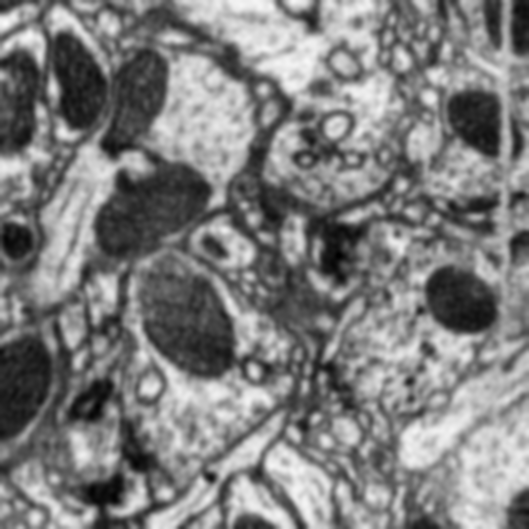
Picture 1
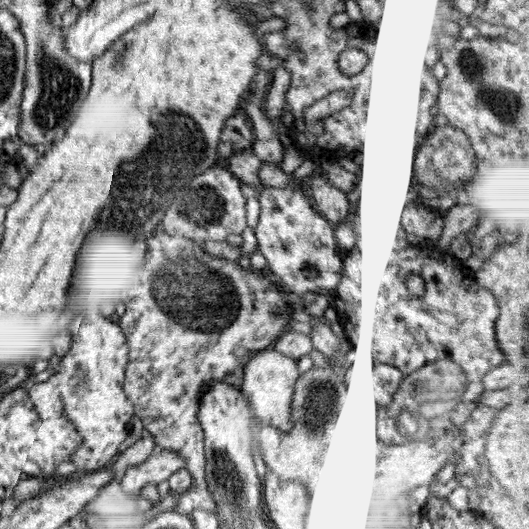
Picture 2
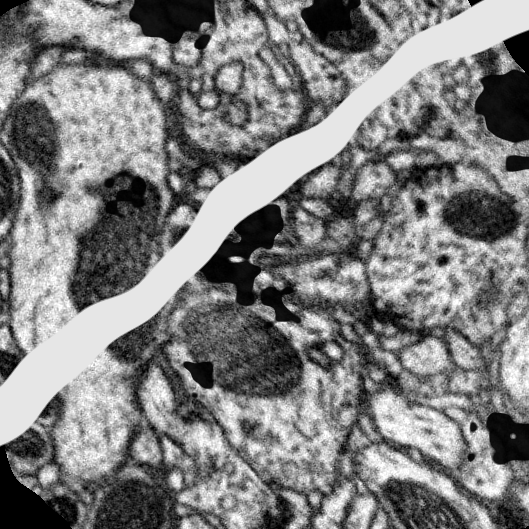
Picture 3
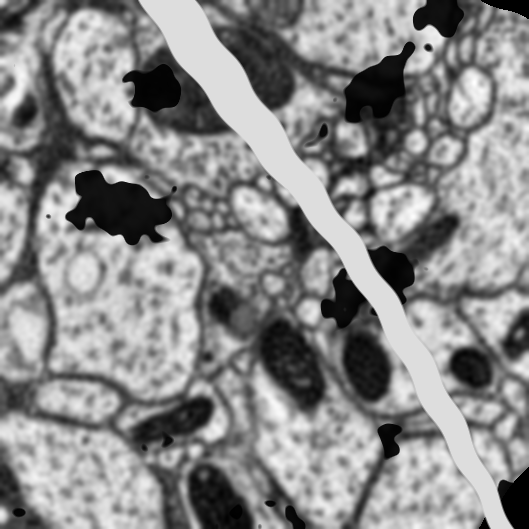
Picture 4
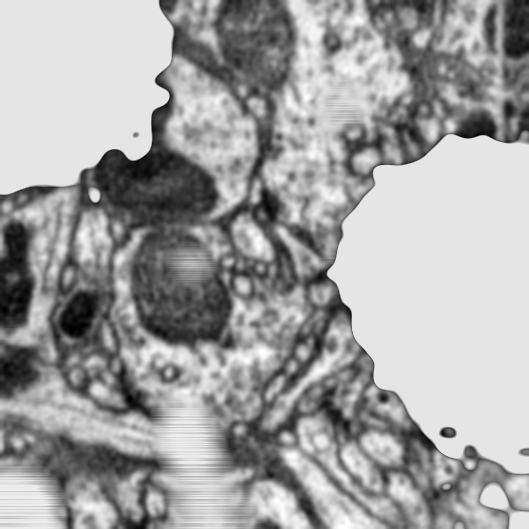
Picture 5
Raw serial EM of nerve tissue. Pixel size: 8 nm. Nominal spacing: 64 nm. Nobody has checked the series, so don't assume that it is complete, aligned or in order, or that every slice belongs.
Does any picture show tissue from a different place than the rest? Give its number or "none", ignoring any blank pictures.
4

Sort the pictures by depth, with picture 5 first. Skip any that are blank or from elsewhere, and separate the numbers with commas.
5, 1, 3, 2

